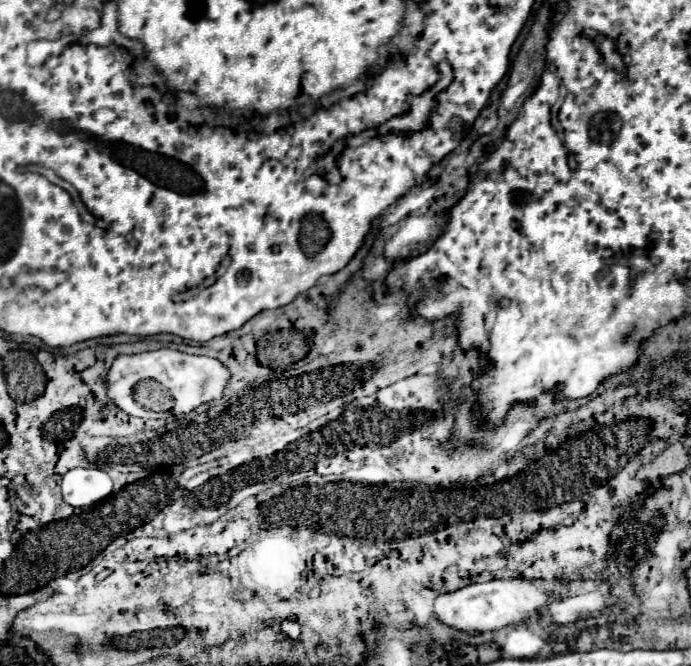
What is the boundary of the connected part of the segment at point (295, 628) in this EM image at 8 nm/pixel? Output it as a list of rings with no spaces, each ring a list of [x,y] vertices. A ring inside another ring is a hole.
[[[283,618],[283,620],[277,620],[279,624],[279,632],[283,636],[283,640],[291,640],[291,642],[299,642],[299,636],[301,636],[301,626],[297,622],[297,618]]]

